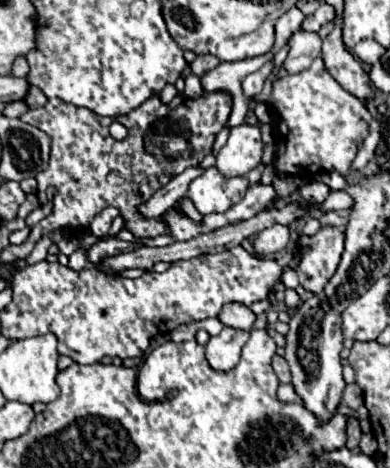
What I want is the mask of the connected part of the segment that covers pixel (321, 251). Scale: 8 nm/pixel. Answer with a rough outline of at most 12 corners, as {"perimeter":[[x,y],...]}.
{"perimeter":[[324,226],[296,246],[300,286],[320,294],[340,264],[344,232]]}

